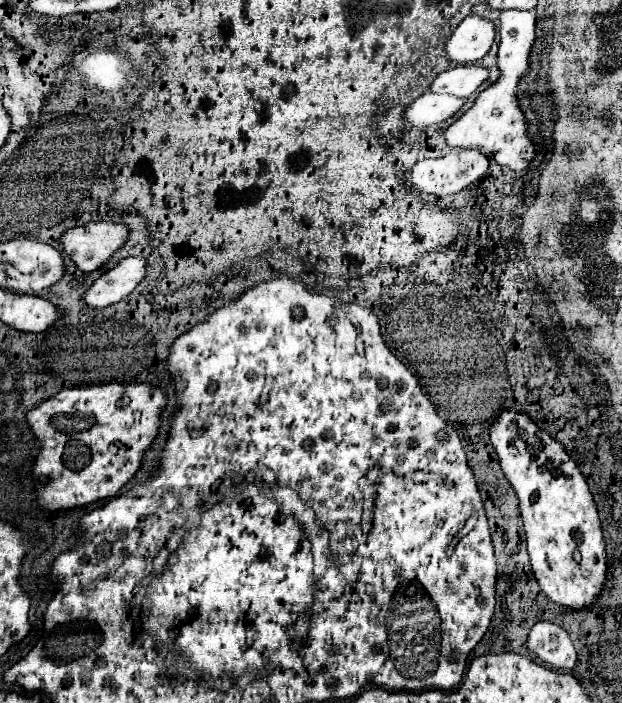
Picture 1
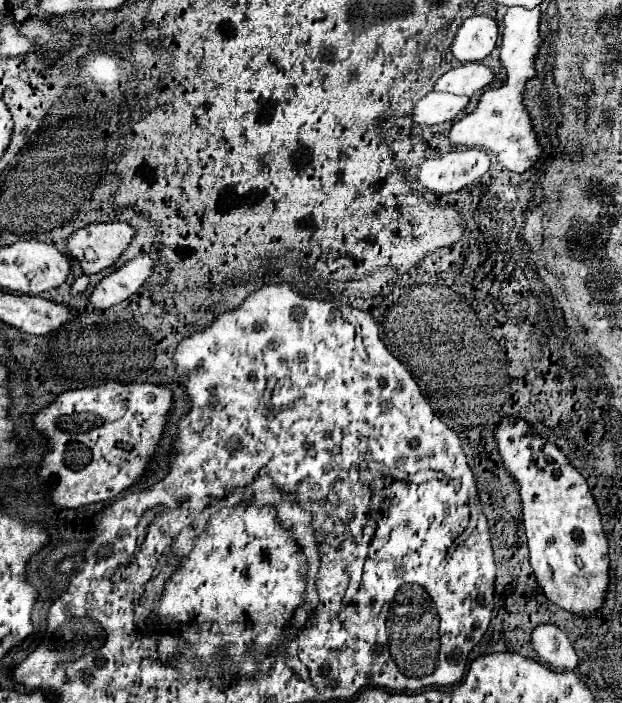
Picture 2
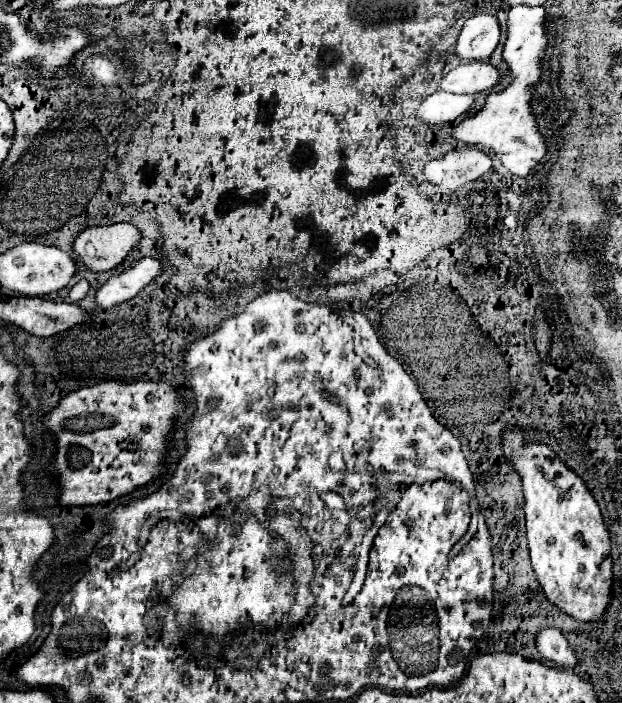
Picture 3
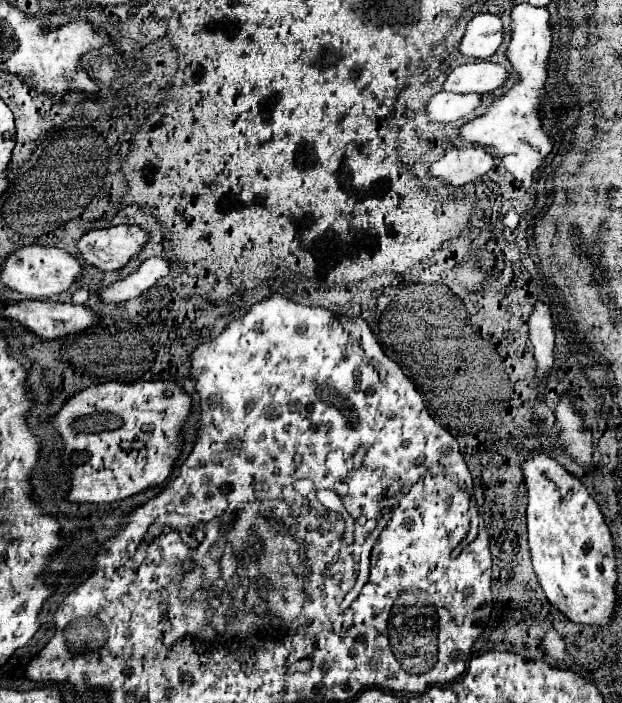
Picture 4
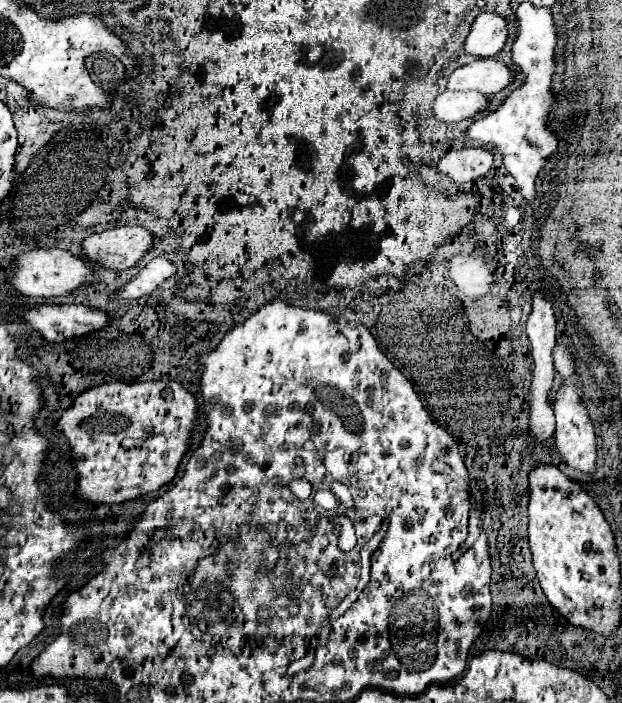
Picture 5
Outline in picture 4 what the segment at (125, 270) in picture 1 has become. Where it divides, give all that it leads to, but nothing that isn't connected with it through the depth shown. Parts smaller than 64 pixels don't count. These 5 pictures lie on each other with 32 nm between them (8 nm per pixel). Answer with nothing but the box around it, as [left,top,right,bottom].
[100,258,168,306]

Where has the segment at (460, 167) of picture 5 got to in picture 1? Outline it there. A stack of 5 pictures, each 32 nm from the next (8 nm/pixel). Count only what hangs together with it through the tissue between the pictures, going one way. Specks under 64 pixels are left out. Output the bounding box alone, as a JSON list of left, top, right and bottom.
[410,150,488,196]

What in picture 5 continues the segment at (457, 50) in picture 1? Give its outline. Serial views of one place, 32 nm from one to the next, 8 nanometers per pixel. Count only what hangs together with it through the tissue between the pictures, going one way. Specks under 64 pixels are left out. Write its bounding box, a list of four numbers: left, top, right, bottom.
[464,14,508,58]

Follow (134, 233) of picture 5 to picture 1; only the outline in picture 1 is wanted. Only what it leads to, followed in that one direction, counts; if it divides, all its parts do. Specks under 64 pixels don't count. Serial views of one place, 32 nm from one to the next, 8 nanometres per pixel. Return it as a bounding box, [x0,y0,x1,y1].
[60,222,128,272]

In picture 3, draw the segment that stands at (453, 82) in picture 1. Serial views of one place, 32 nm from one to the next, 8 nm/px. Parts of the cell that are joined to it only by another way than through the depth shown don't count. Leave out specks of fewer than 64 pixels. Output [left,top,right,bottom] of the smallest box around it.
[438,62,500,94]

